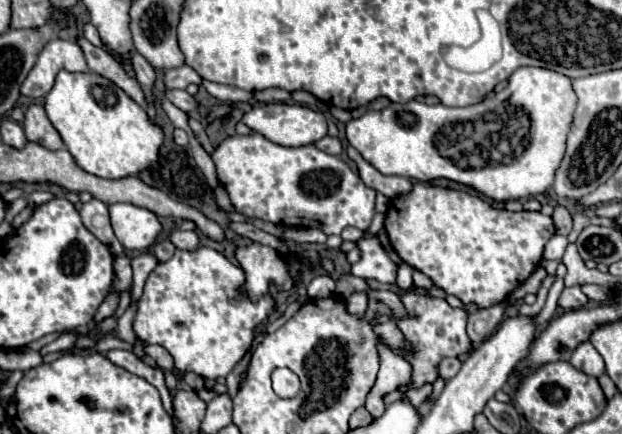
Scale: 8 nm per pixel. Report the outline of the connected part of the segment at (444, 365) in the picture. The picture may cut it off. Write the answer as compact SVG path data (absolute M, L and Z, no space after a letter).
M445 357L445 359L441 359L441 363L439 363L439 377L441 377L443 381L449 381L451 377L457 375L459 367L461 367L461 361L459 361L457 357Z

